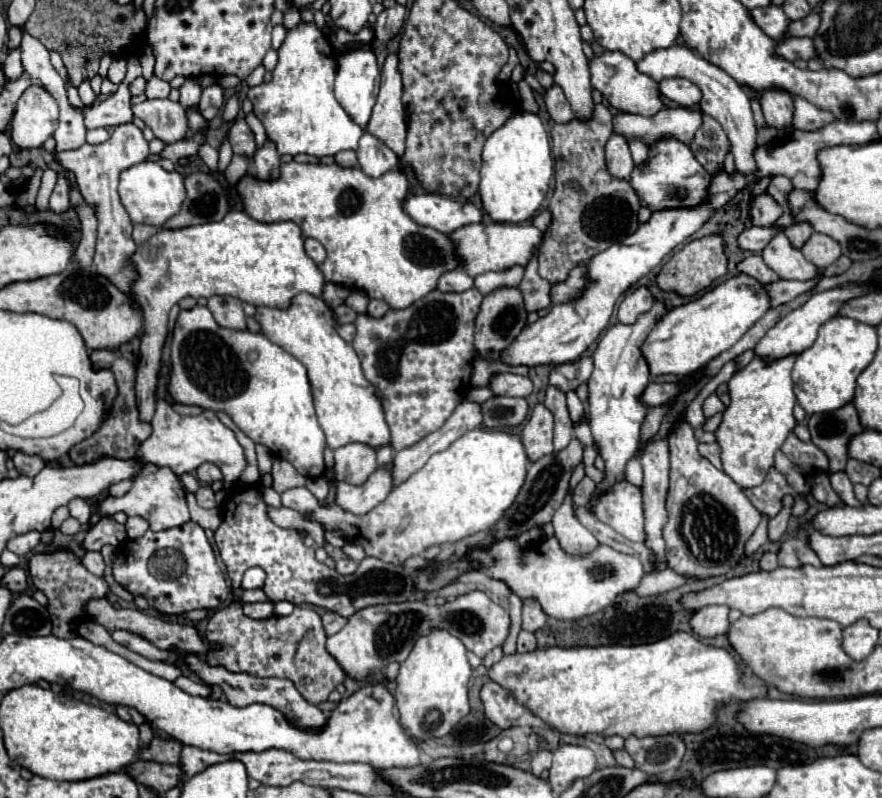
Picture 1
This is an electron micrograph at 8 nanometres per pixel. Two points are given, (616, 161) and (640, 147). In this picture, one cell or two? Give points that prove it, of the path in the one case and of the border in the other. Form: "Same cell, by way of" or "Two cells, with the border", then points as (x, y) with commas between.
Two cells, with the border (629, 139), (629, 149), (631, 150), (633, 161), (636, 164)

